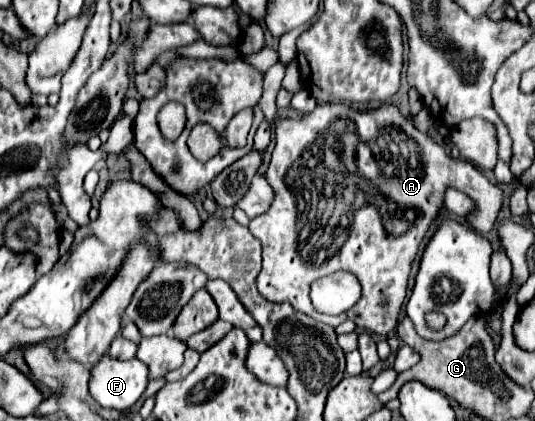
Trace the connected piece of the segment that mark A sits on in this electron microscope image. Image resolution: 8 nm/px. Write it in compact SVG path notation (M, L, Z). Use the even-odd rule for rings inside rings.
M280 62L265 72L263 94L259 101L265 119L275 122L277 142L267 168L267 180L275 190L275 202L271 204L269 212L249 222L251 234L255 234L263 246L263 268L257 276L257 290L269 302L289 302L295 310L335 326L335 318L313 310L309 284L331 272L347 270L357 276L363 288L360 300L345 312L348 319L357 327L366 327L367 332L387 336L399 322L399 310L407 294L411 262L425 232L429 230L429 224L437 218L443 206L443 194L447 186L455 186L475 200L477 210L469 216L469 224L477 232L491 232L495 228L503 192L499 186L489 184L489 178L479 174L479 170L467 160L451 158L447 148L433 142L427 134L421 134L399 112L399 108L391 104L367 112L347 108L345 104L319 104L311 114L299 120L279 118L276 115L276 97L284 75L285 68Z

